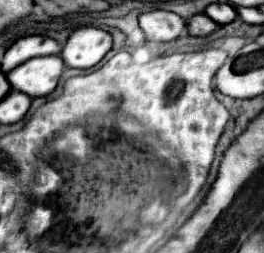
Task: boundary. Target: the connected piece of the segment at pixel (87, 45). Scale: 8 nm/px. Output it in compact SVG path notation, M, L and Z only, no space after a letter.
M78 28L62 48L62 60L68 68L94 68L112 50L112 36L100 28Z

